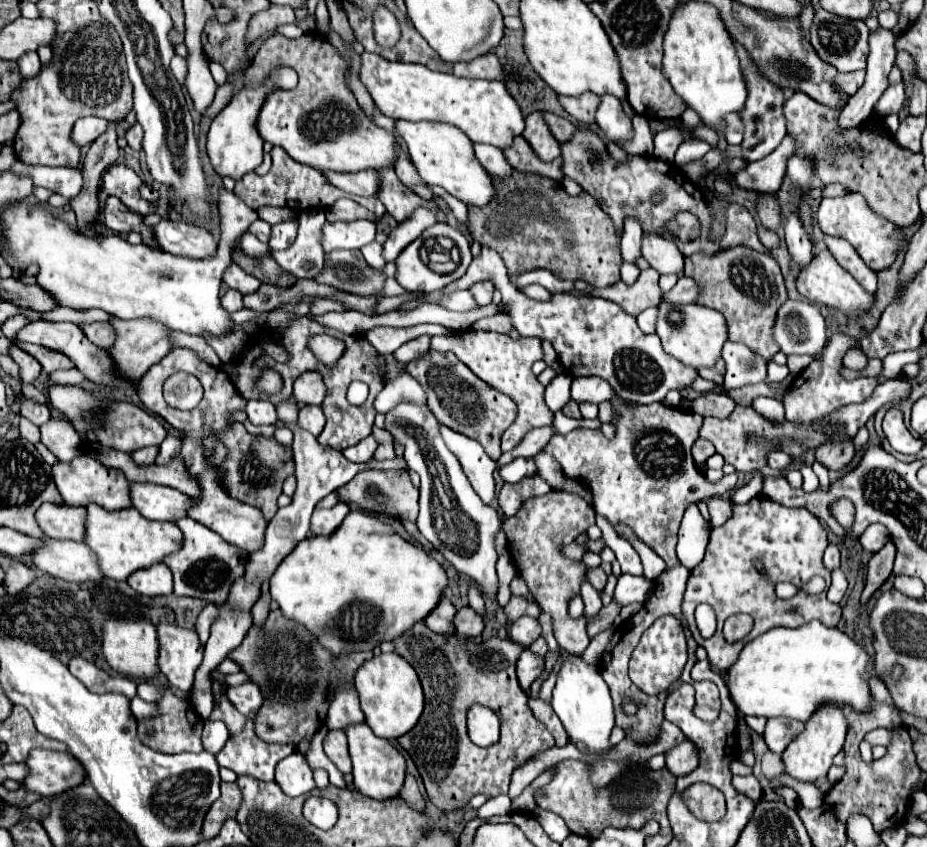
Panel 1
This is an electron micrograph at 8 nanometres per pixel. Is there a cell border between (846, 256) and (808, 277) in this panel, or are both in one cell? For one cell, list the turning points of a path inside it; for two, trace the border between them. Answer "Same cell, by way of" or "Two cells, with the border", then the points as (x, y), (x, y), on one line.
Two cells, with the border (827, 248), (837, 259), (837, 262), (865, 289), (865, 292), (874, 295)

